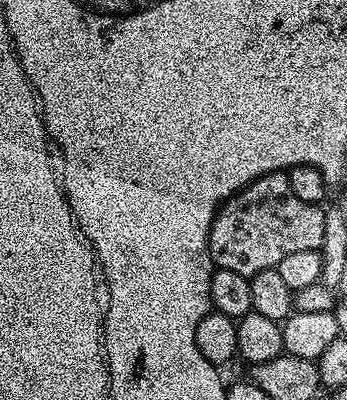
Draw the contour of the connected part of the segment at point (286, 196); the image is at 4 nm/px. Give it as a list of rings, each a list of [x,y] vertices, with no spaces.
[[[273,171],[227,199],[219,207],[210,230],[210,256],[215,268],[232,269],[247,277],[297,253],[300,249],[319,249],[324,241],[325,210],[319,204],[302,201],[293,193],[285,171]]]

